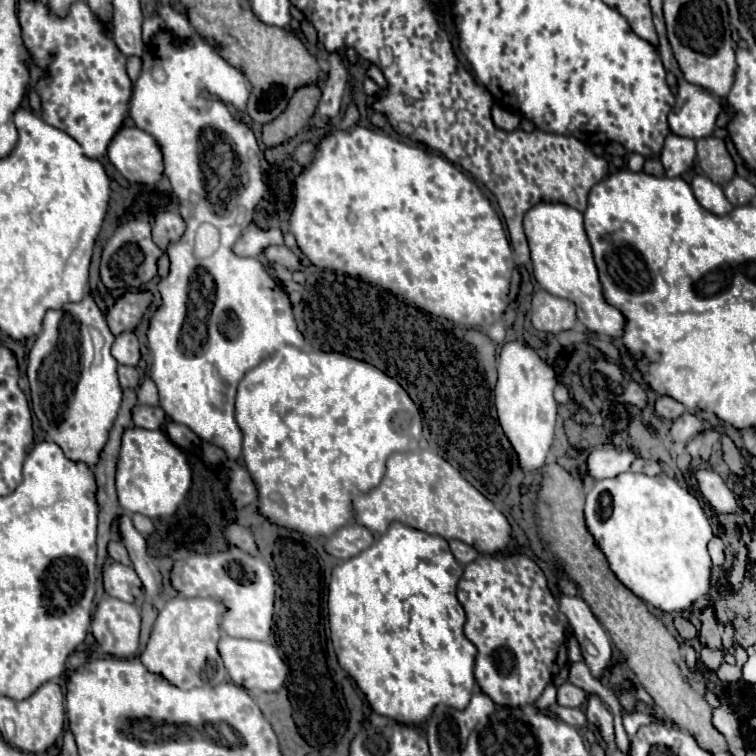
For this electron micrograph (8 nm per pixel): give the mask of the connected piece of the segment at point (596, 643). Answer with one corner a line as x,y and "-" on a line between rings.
560,596
560,610
568,618
568,624
580,644
580,652
586,666
590,668
592,676
600,680
612,662
612,644
604,628
580,596

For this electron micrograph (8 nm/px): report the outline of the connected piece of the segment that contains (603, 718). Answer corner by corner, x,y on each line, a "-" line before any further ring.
590,694
588,696
588,706
586,706
586,718
588,722
596,724
600,734
604,736
606,744
610,750
616,750
614,744
614,724
612,724
612,714
606,710
602,698
598,694

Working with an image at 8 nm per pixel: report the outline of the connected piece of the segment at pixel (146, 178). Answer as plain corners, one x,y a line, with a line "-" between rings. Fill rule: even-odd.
120,128
108,146
110,162
128,182
158,184
164,172
162,152
154,138
140,128

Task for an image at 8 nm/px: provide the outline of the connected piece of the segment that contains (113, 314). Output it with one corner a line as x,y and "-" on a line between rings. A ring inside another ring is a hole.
140,290
140,292
124,292
114,300
114,306
106,310
106,322
114,336
120,332
134,332
140,324
142,316
146,314
148,306
152,304
154,294

